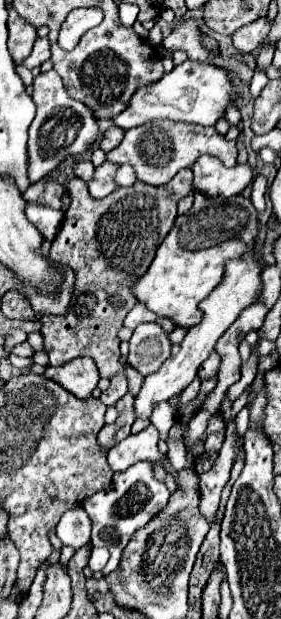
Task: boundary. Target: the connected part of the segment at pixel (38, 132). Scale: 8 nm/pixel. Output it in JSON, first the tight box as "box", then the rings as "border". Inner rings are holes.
{"box":[28,70,98,182],"border":[[[50,70],[42,72],[34,78],[34,94],[32,100],[38,108],[36,118],[30,124],[30,140],[28,140],[28,178],[30,182],[38,182],[46,176],[50,176],[68,156],[78,156],[82,152],[92,150],[92,144],[98,136],[98,124],[96,116],[92,116],[90,108],[78,100],[72,100],[68,96],[68,90],[64,88],[64,82],[60,76]]]}

